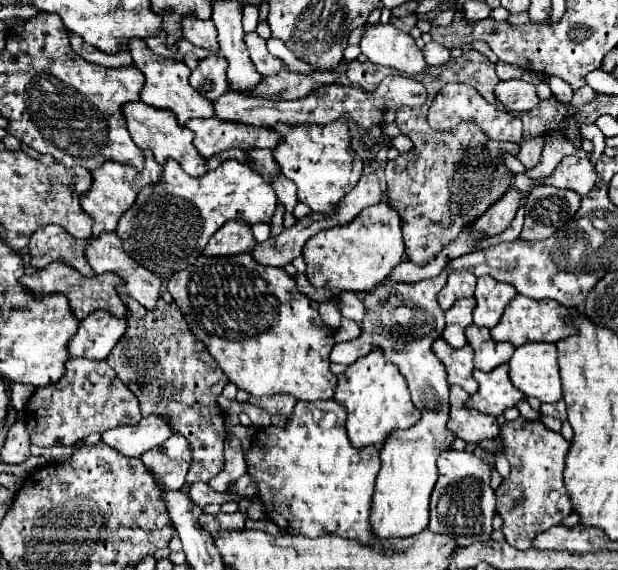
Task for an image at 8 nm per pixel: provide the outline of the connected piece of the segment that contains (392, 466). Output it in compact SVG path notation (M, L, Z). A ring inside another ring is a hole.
M448 270L436 278L420 280L414 284L386 280L384 284L378 284L376 288L364 292L362 302L366 306L366 314L360 326L360 338L336 344L330 354L330 362L348 366L366 356L370 350L380 348L384 358L400 368L400 374L404 374L408 382L414 406L422 410L422 420L416 426L410 430L392 432L380 450L382 468L376 478L374 498L370 506L370 526L372 534L378 538L408 538L428 528L428 504L438 478L436 458L454 442L454 434L446 428L450 414L446 370L430 350L432 342L440 338L444 330L444 310L438 306L436 294L444 286L446 276ZM400 334L408 334L408 340L402 346Z

